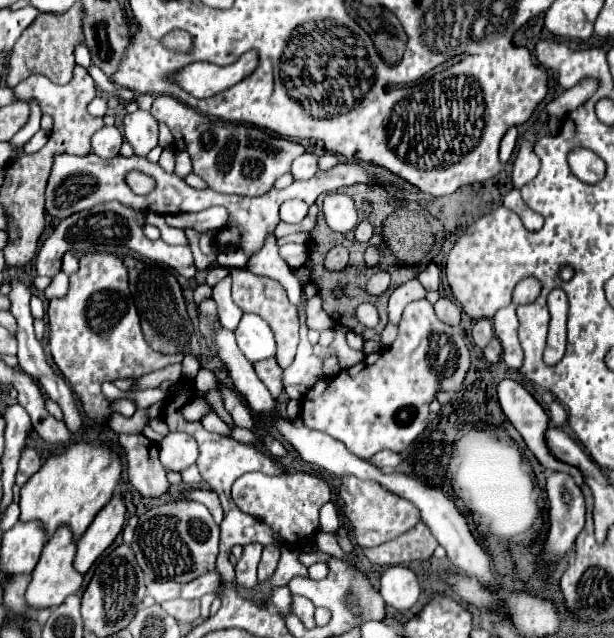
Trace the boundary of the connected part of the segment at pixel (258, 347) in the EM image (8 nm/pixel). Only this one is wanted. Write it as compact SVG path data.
M244 312L234 334L236 334L240 350L250 362L258 362L258 360L276 356L274 334L260 316Z

